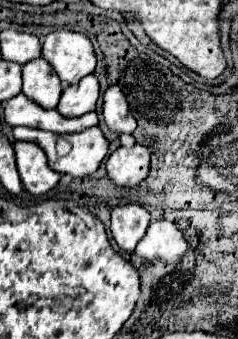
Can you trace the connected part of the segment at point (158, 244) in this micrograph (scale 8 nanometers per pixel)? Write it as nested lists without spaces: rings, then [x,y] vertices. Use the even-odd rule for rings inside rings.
[[[156,220],[148,226],[144,238],[138,242],[134,254],[142,260],[162,260],[168,264],[178,264],[188,252],[188,242],[174,222]]]

